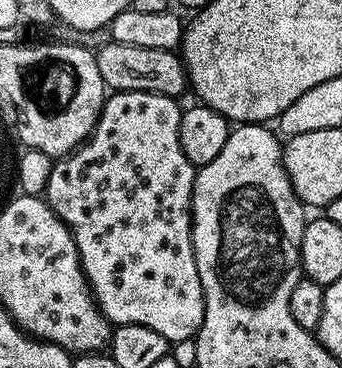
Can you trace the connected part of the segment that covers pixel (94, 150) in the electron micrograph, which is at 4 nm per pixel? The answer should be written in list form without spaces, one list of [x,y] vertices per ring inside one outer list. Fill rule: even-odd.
[[[126,91],[125,93],[113,92],[104,102],[93,131],[88,140],[80,144],[75,152],[69,153],[63,159],[57,160],[50,171],[46,200],[64,221],[64,226],[72,232],[74,243],[80,252],[80,262],[92,288],[92,296],[103,311],[105,317],[113,326],[141,325],[154,327],[158,335],[162,335],[170,343],[178,341],[191,341],[204,321],[204,292],[202,283],[198,279],[198,267],[194,259],[194,243],[192,242],[192,188],[196,178],[197,166],[186,159],[180,142],[180,114],[181,102],[175,97],[167,97],[161,93],[147,93],[146,91]]]

